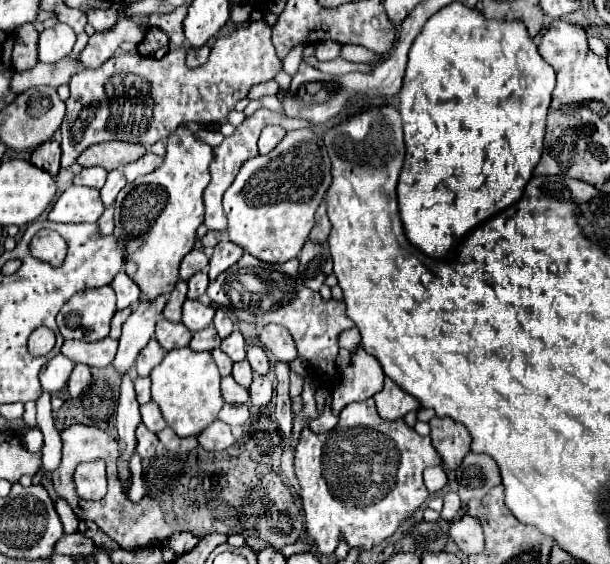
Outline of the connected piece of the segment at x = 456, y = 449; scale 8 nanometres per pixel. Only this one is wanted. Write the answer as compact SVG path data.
M434 417L430 421L432 427L432 445L442 457L442 467L448 471L456 471L462 463L462 459L470 453L470 433L464 425L452 421L452 419L440 419Z

